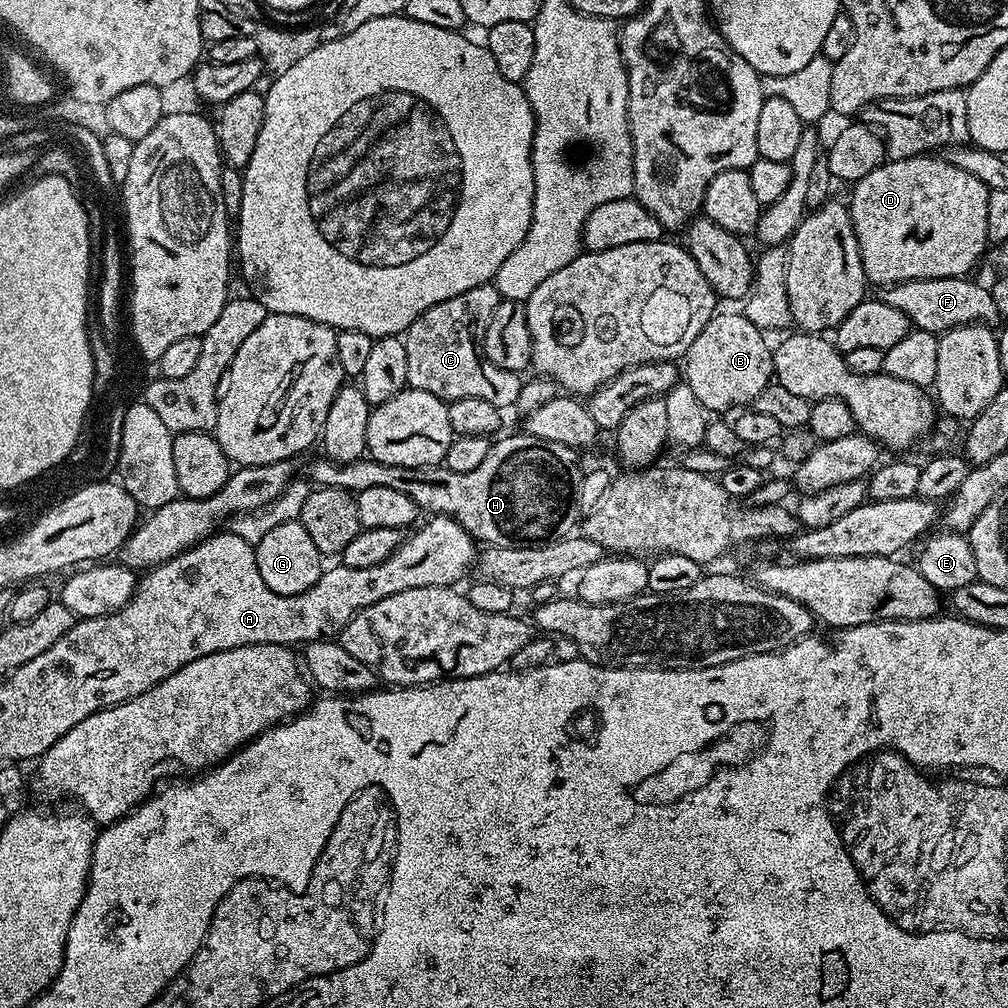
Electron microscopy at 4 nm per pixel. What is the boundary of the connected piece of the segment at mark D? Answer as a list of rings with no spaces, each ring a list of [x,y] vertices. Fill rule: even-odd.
[[[925,154],[905,160],[888,160],[870,170],[866,178],[851,185],[850,211],[858,250],[862,254],[864,278],[869,285],[901,284],[918,278],[967,277],[989,247],[986,234],[986,198],[988,185],[966,170],[958,170],[936,154]]]

